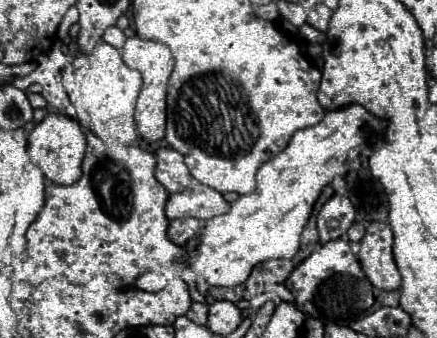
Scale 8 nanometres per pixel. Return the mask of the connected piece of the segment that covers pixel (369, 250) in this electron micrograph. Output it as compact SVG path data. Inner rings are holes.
M370 223L366 235L360 243L358 259L366 277L372 281L376 289L382 291L396 291L400 287L400 271L392 257L392 243L394 235L386 223Z

